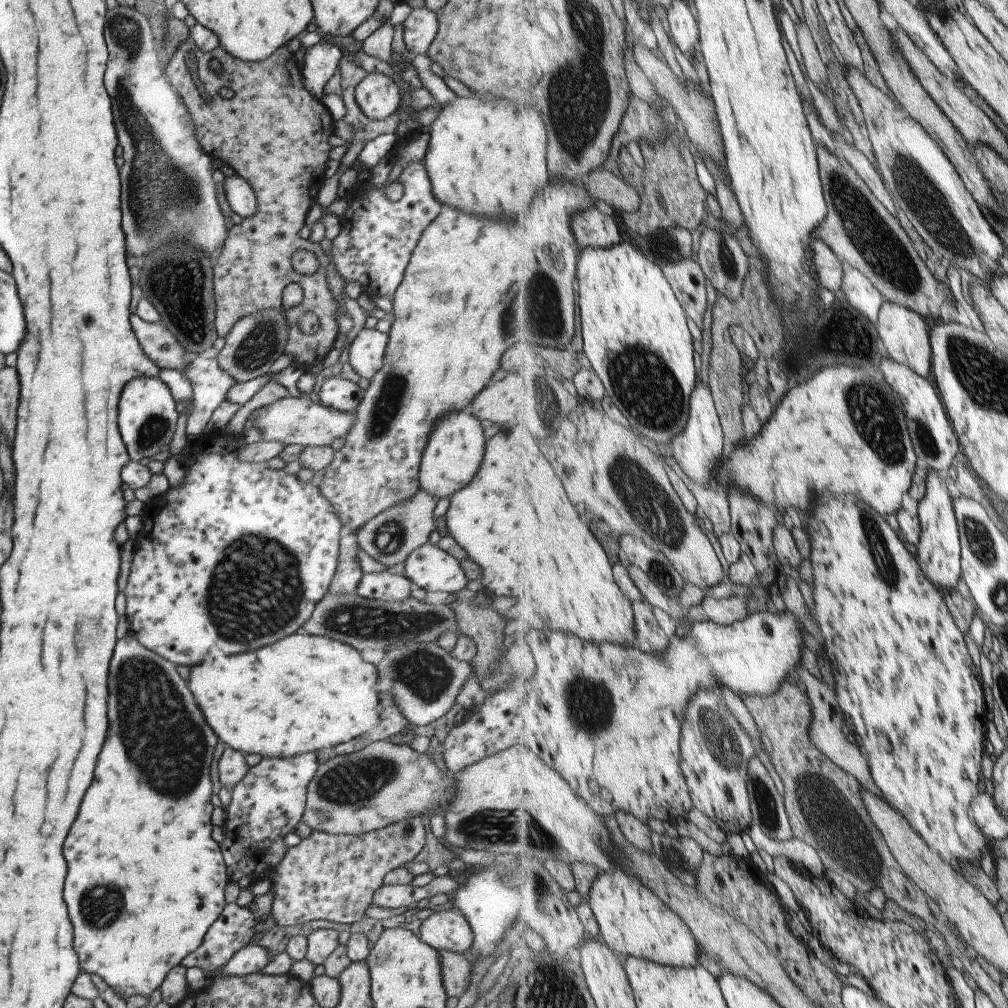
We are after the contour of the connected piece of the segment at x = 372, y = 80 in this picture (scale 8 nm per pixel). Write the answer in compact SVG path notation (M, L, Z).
M380 72L367 73L354 88L359 110L373 120L383 120L399 107L399 88Z

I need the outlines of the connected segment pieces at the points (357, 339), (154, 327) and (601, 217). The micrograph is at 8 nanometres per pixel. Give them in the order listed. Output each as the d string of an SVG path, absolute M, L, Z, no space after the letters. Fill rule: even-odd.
M362 328L348 345L348 363L363 378L373 376L382 365L388 336L376 330Z
M135 313L128 316L131 328L145 356L159 368L172 368L182 374L187 366L187 352L177 339L161 324L145 322Z
M587 208L573 217L573 232L582 250L587 247L606 249L623 242L615 220L595 208Z

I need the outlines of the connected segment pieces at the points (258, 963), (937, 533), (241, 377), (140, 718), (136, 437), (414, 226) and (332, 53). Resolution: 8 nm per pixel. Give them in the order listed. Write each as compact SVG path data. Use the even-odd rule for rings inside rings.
M249 943L230 956L221 968L221 972L215 972L215 974L217 977L245 976L261 971L269 961L270 954L264 946L259 943Z
M927 469L930 473L928 476L928 491L926 497L918 503L918 516L922 526L922 535L917 546L916 559L921 565L921 570L925 576L940 590L948 589L953 591L959 586L959 580L963 578L962 574L962 542L960 539L960 526L956 517L955 500L951 500L947 484L937 476L937 472Z
M262 309L240 318L229 329L224 339L225 343L215 358L216 363L235 383L244 383L263 377L269 372L271 364L284 353L287 324L281 311Z
M129 632L117 640L111 662L109 662L109 674L107 674L107 734L105 742L101 746L101 752L97 756L95 772L89 790L85 792L77 818L69 828L69 834L63 842L63 856L67 862L67 876L65 876L65 886L63 886L63 900L67 904L71 928L73 928L73 950L79 956L79 966L81 972L97 974L103 982L111 988L115 994L125 999L126 996L149 996L155 988L159 987L165 978L165 974L170 968L180 964L180 960L195 950L201 944L202 936L211 926L211 923L219 916L223 910L223 889L229 882L226 875L226 868L218 843L213 840L211 833L211 810L213 806L209 801L211 798L211 774L210 764L214 753L214 748L219 742L217 736L213 734L211 728L207 728L205 720L201 718L201 712L191 698L185 682L179 678L175 666L162 656L155 654L142 644L139 644L135 637Z
M159 377L133 379L133 384L129 384L125 392L121 392L121 404L117 406L117 410L119 432L133 462L139 462L143 458L149 459L168 449L175 432L178 412L168 386L165 386Z
M412 162L403 168L400 176L393 182L385 182L383 189L376 190L373 184L363 186L355 182L345 194L348 202L347 210L340 223L340 232L332 241L331 253L334 258L336 272L342 280L357 280L361 291L371 298L385 295L391 298L397 285L401 282L405 265L408 263L411 251L419 240L421 231L433 220L440 211L440 202L431 194L430 182L426 175L423 162ZM391 183L401 183L404 193L398 201L391 202L384 195L384 188Z
M320 35L319 41L304 50L302 68L299 70L303 89L317 100L323 95L322 89L338 68L340 57L338 47L329 42L327 35Z

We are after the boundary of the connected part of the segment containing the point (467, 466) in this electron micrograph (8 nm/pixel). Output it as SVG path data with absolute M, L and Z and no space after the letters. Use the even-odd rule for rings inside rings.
M467 410L441 417L432 428L418 466L418 488L432 496L436 502L439 498L451 498L452 494L465 488L475 476L484 453L483 448L484 438L479 421Z

